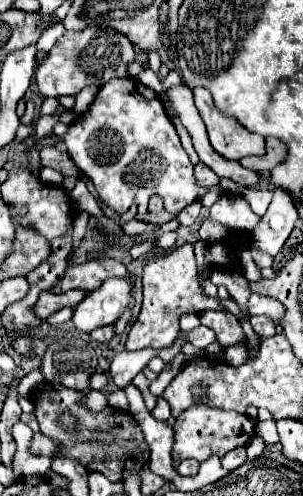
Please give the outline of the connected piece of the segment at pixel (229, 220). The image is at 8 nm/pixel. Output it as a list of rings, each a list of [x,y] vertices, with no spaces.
[[[227,197],[227,203],[215,203],[211,207],[211,219],[217,223],[223,223],[227,227],[245,233],[251,233],[258,224],[260,217],[257,216],[245,201],[245,197]]]

